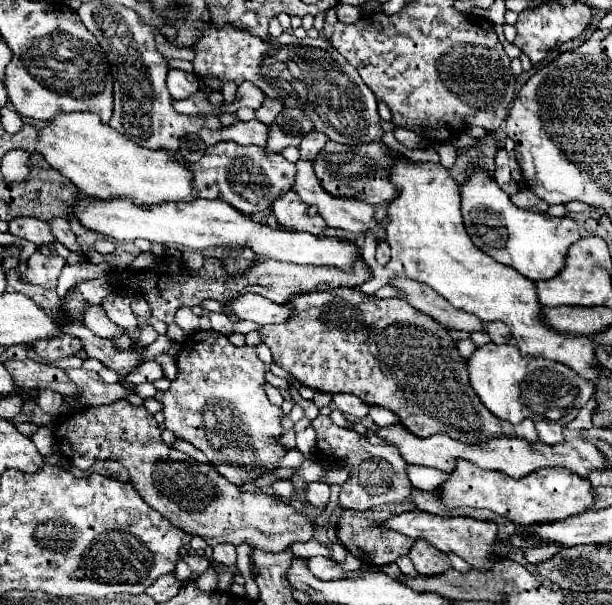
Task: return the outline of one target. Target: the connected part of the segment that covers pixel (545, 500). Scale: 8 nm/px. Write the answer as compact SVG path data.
M457 460L455 470L447 474L447 480L435 490L435 496L449 510L459 506L487 508L517 524L519 528L539 522L563 520L567 516L585 512L593 504L593 488L589 480L565 468L541 468L515 480L505 472L483 470L475 464L469 464L467 460Z

